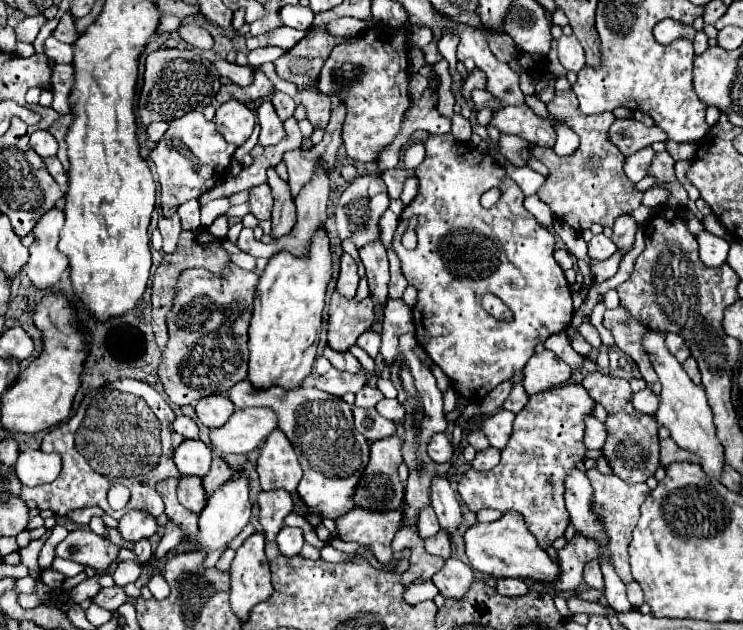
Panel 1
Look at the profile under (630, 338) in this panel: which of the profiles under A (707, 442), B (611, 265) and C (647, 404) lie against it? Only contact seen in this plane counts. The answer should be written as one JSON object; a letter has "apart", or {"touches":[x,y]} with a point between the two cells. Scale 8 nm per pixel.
{"A":{"touches":[649,361]},"B":"apart","C":{"touches":[652,390]}}

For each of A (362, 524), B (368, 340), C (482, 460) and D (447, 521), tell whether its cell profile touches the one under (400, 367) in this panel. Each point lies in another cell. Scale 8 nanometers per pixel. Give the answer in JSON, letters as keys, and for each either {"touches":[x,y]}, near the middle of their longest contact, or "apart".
{"A":{"touches":[404,513]},"B":"apart","C":"apart","D":{"touches":[430,484]}}

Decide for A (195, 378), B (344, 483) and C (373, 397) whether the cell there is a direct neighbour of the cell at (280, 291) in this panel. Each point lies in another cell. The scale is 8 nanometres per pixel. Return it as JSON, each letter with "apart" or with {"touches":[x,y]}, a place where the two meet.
{"A":{"touches":[249,325]},"B":{"touches":[272,386]},"C":"apart"}

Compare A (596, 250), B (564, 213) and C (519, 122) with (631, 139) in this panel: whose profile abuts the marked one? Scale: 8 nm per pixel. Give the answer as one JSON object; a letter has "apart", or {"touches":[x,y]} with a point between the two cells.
{"A":"apart","B":{"touches":[611,140]},"C":"apart"}

